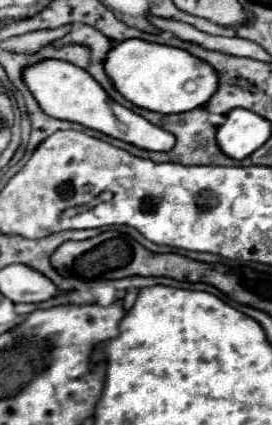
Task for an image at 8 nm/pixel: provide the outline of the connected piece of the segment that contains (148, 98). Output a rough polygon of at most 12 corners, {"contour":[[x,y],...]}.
{"contour":[[141,39],[109,49],[105,73],[133,105],[157,113],[203,107],[209,63]]}

